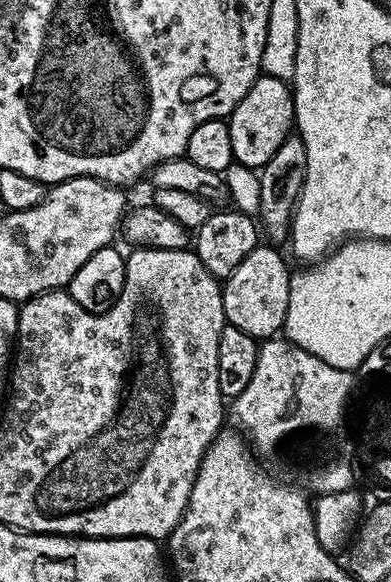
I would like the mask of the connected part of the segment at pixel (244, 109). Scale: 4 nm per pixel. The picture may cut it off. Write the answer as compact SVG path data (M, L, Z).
M264 73L258 75L255 85L247 89L247 97L243 97L243 101L239 101L239 105L235 105L233 112L227 116L227 122L234 160L245 167L265 167L295 127L290 84L279 77Z

